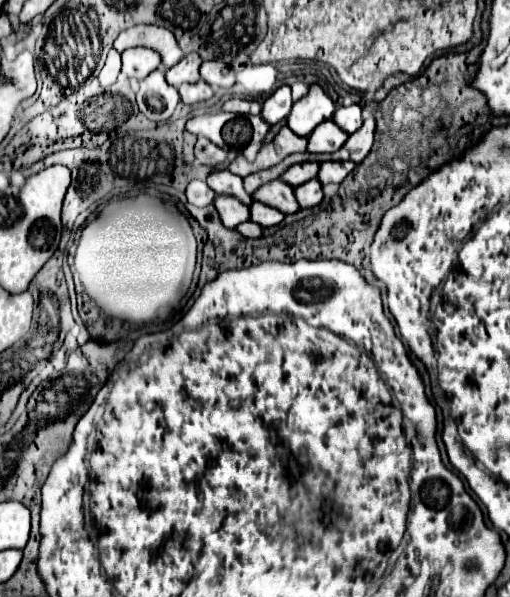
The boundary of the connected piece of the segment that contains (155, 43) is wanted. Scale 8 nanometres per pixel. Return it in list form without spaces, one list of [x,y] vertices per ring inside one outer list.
[[[136,25],[136,27],[122,31],[118,35],[118,39],[114,41],[114,49],[118,53],[122,53],[130,47],[154,49],[162,57],[162,69],[164,71],[182,59],[182,51],[180,51],[174,35],[168,29],[156,27],[156,25]]]

